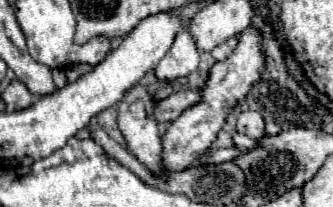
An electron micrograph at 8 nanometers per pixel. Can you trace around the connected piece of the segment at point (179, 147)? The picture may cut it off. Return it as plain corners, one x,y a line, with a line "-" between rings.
246,28
238,36
238,46
232,52
232,56
222,62
216,62
214,68
210,70
206,88
202,90
202,100
192,108
188,108
178,120
170,124
170,128
162,136
162,164
168,172
182,172
190,168
198,156
210,150
230,108
242,102
244,96
250,92
252,84
260,80
264,68
264,54
260,46
262,46
260,34
254,28

